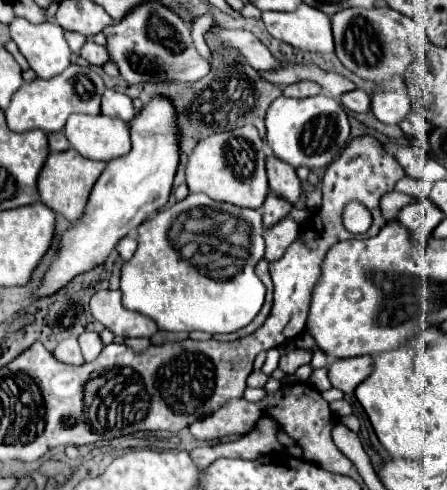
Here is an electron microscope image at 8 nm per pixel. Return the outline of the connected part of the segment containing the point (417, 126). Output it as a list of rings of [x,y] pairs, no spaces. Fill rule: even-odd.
[[[410,113],[406,119],[408,119],[410,125],[412,125],[412,135],[414,135],[414,137],[426,139],[426,137],[430,135],[430,127],[428,127],[428,123],[424,121],[424,117],[420,117],[418,113]]]

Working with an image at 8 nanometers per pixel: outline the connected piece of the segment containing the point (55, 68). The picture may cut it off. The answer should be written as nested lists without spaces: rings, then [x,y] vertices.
[[[14,19],[10,23],[10,37],[40,79],[60,75],[70,65],[72,51],[64,39],[64,31],[52,21],[30,23],[28,19]]]

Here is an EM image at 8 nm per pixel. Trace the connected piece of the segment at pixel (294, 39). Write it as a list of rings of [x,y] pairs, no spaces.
[[[300,3],[298,9],[290,13],[264,11],[262,21],[272,37],[290,43],[296,49],[314,53],[334,51],[330,17],[320,13],[320,9]]]

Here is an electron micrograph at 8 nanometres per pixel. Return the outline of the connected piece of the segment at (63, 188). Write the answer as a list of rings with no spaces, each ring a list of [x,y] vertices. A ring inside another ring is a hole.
[[[68,149],[68,151],[62,151],[62,153],[50,153],[40,175],[38,175],[40,201],[46,207],[52,207],[54,213],[66,217],[68,221],[76,221],[84,213],[88,195],[90,195],[90,191],[92,191],[92,187],[98,181],[102,171],[104,171],[102,161],[84,159],[74,149]]]

